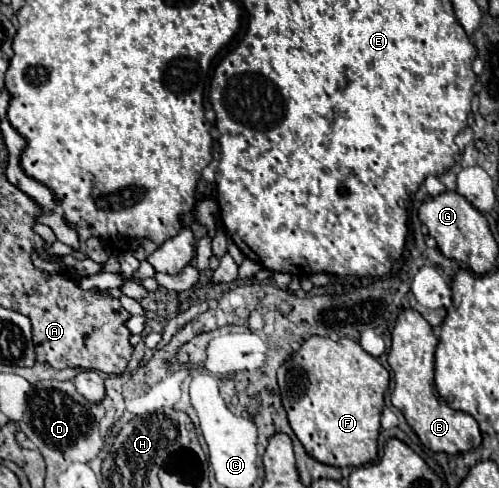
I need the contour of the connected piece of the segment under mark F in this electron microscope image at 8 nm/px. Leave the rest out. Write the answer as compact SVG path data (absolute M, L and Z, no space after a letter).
M309 337L277 369L277 381L289 425L307 455L333 467L359 467L377 457L379 417L389 373L357 341Z

